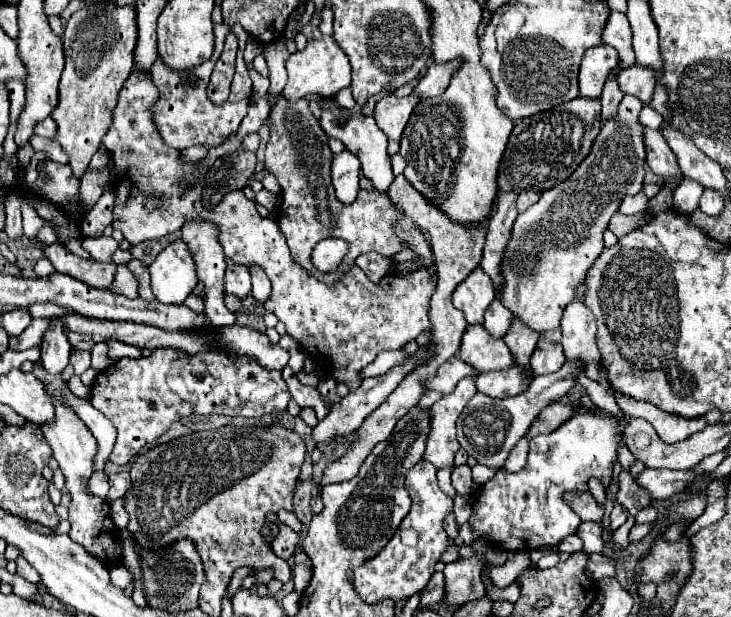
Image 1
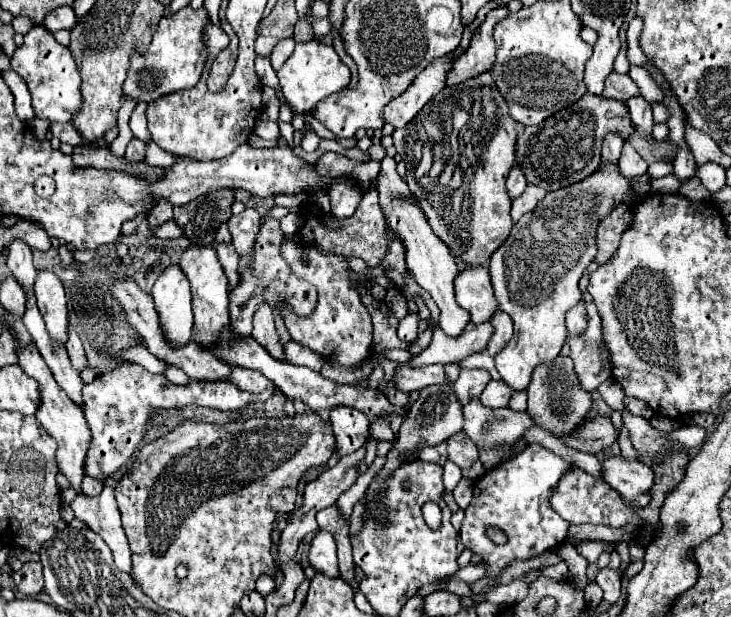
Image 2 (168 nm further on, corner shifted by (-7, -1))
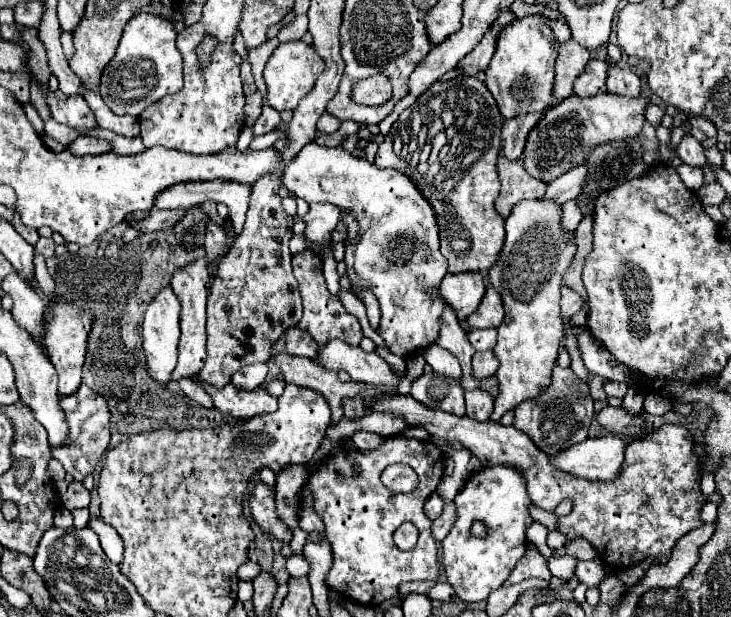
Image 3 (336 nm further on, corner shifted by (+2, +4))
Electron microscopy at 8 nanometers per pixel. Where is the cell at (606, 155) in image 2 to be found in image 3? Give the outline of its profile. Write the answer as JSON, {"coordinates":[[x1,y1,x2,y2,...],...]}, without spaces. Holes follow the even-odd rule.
{"coordinates":[[574,167,568,173,562,173,558,179,548,183,548,191,544,193,542,199,554,201,558,205,564,205,570,199,576,199,586,175,588,175,588,169,584,169,584,167]]}

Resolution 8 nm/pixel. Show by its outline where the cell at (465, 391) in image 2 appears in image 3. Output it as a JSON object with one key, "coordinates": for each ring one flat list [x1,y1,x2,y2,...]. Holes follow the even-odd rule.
{"coordinates":[[480,351,480,353,474,353,472,365,474,365,474,375,476,377,490,377,498,369,498,359,492,351,484,351,484,353]]}

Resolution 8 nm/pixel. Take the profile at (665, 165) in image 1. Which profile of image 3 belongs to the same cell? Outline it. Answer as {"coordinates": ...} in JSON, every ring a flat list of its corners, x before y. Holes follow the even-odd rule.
{"coordinates":[[610,65,606,85,608,85,608,93,614,95,634,97,640,93,640,77,632,69,622,69,616,65]]}

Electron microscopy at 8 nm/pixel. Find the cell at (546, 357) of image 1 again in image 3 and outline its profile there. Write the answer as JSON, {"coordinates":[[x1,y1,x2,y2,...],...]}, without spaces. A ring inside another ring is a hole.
{"coordinates":[[556,365,552,385,534,401,524,401,514,409,514,427,526,433,534,445,544,451,546,455,556,455,588,437,588,427,594,417,594,407,592,407,592,397,588,393,588,385,580,381,582,385,582,395,570,395,572,387,578,383,576,375,572,369,562,369]]}

